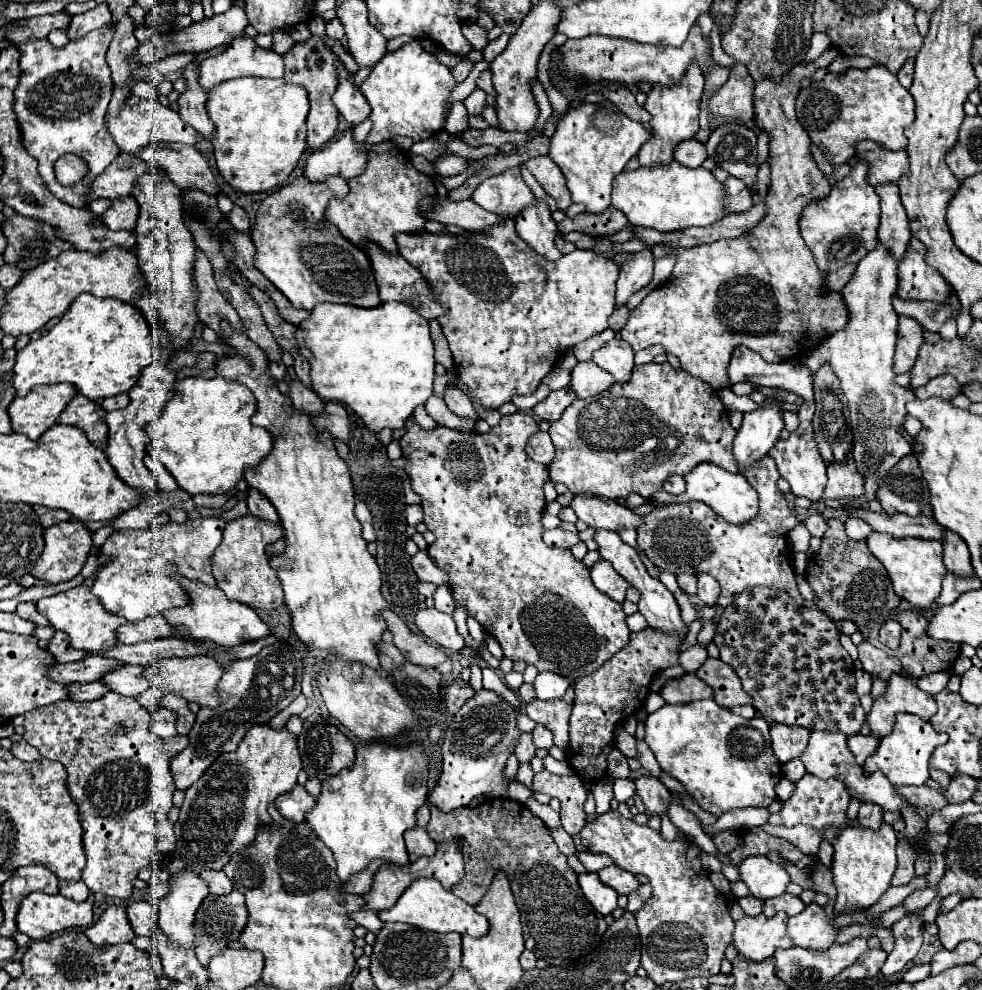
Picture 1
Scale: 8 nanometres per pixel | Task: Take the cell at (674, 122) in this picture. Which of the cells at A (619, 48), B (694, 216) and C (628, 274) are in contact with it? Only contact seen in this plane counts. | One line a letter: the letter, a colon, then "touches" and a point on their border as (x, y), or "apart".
A: touches (682, 76)
B: touches (657, 164)
C: apart

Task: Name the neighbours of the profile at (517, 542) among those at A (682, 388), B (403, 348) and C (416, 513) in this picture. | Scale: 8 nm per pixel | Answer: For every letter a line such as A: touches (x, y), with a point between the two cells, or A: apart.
A: touches (548, 472)
B: touches (405, 421)
C: touches (422, 511)

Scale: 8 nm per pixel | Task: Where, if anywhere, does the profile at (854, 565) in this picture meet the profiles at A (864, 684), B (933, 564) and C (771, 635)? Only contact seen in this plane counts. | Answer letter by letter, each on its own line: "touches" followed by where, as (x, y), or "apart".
A: apart
B: touches (884, 569)
C: touches (825, 613)

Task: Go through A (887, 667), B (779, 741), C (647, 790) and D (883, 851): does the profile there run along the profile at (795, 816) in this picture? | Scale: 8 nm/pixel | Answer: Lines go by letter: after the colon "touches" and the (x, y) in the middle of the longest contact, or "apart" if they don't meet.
A: apart
B: apart
C: apart
D: touches (843, 829)

